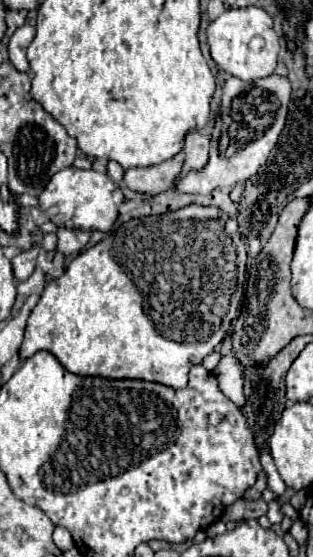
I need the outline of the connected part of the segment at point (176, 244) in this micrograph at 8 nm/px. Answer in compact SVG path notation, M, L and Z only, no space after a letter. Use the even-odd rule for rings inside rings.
M189 204L185 208L179 208L175 212L167 212L161 216L145 216L145 218L135 218L129 220L129 224L121 224L109 238L97 242L93 248L81 252L71 264L65 268L65 274L57 280L51 280L37 306L33 308L27 328L25 328L25 338L21 344L21 356L23 360L33 356L37 350L49 350L55 354L55 358L73 374L81 376L105 376L105 378L139 378L139 380L149 380L149 382L159 382L171 388L183 388L187 386L187 374L193 364L201 364L207 354L215 350L215 346L225 338L231 320L237 316L237 308L243 298L243 286L245 286L245 262L247 262L247 246L245 240L239 234L239 224L235 218L225 214L221 208L215 206L201 206L201 204ZM109 302L111 302L111 338L109 338Z

